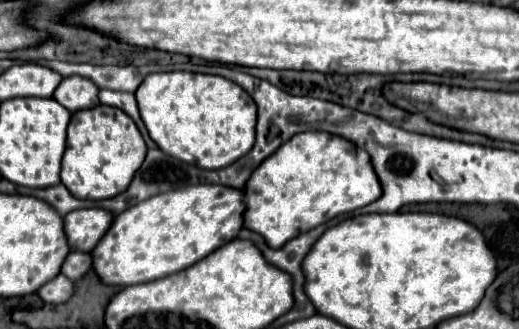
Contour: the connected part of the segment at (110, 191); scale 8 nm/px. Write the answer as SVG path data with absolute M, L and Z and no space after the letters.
M96 106L78 110L68 124L66 152L62 158L62 184L76 196L88 200L112 198L128 188L134 172L142 166L146 156L144 138L134 120L112 106Z

